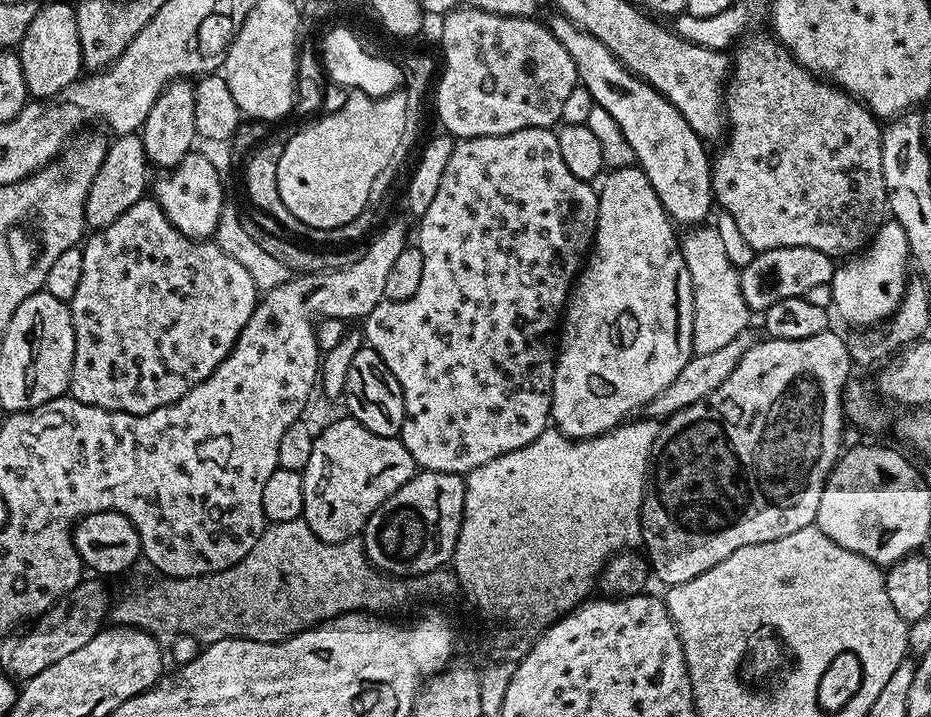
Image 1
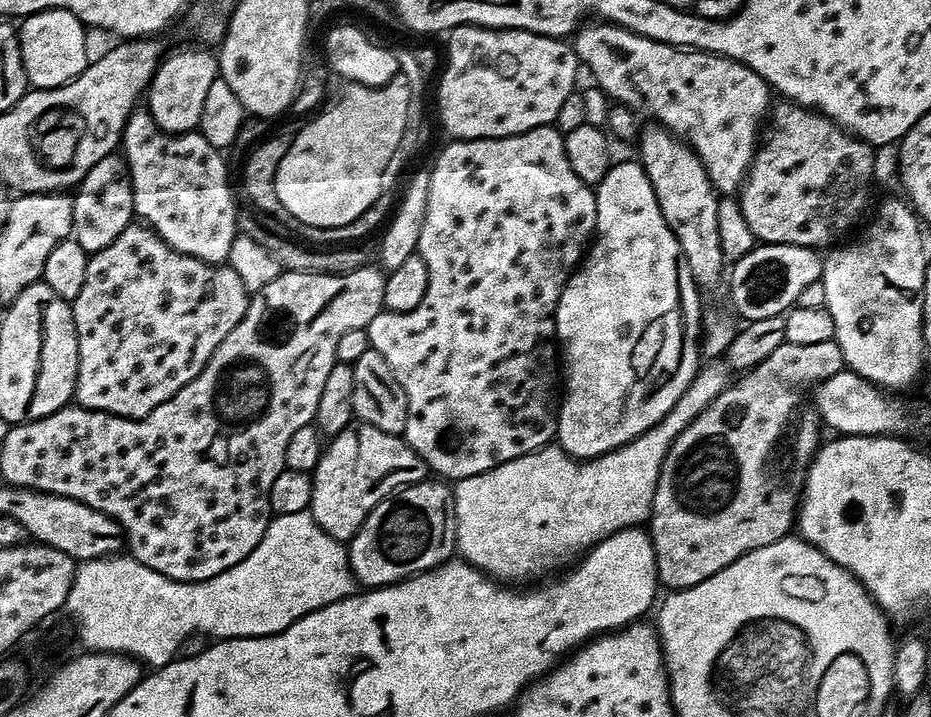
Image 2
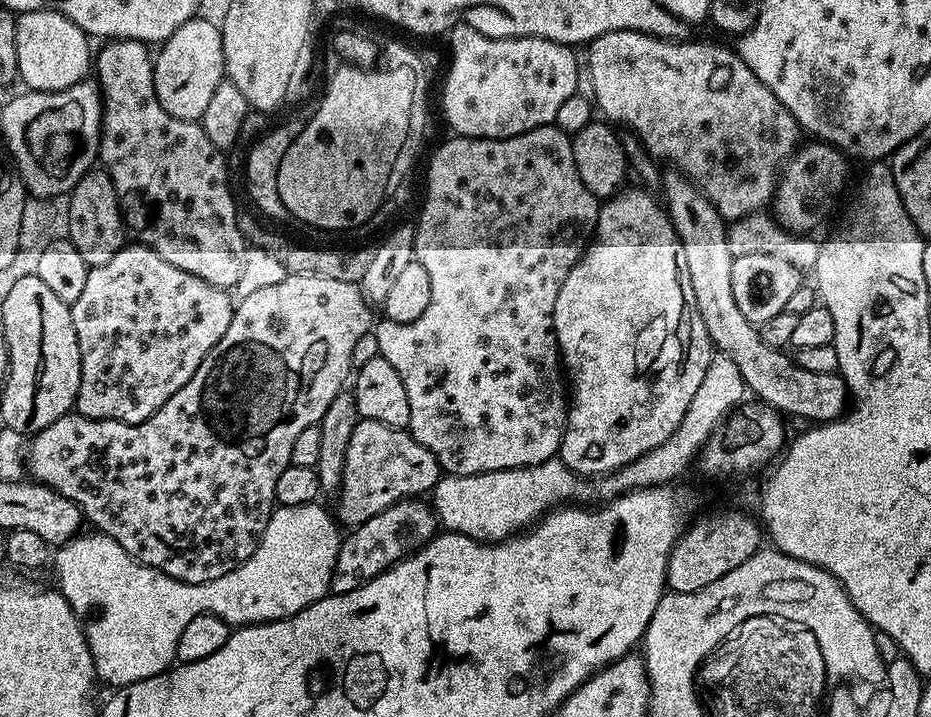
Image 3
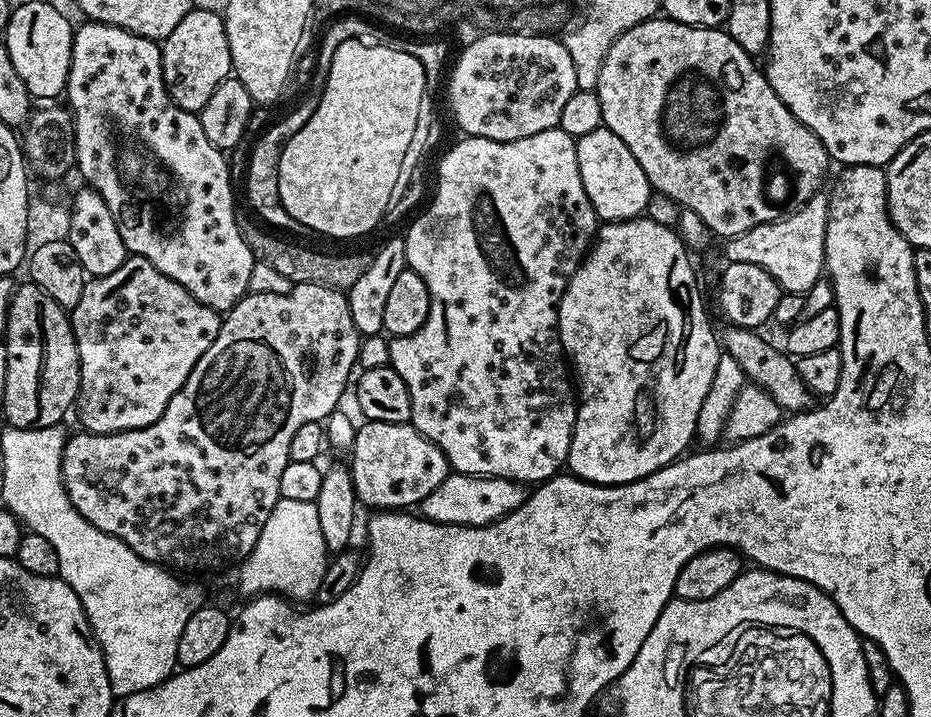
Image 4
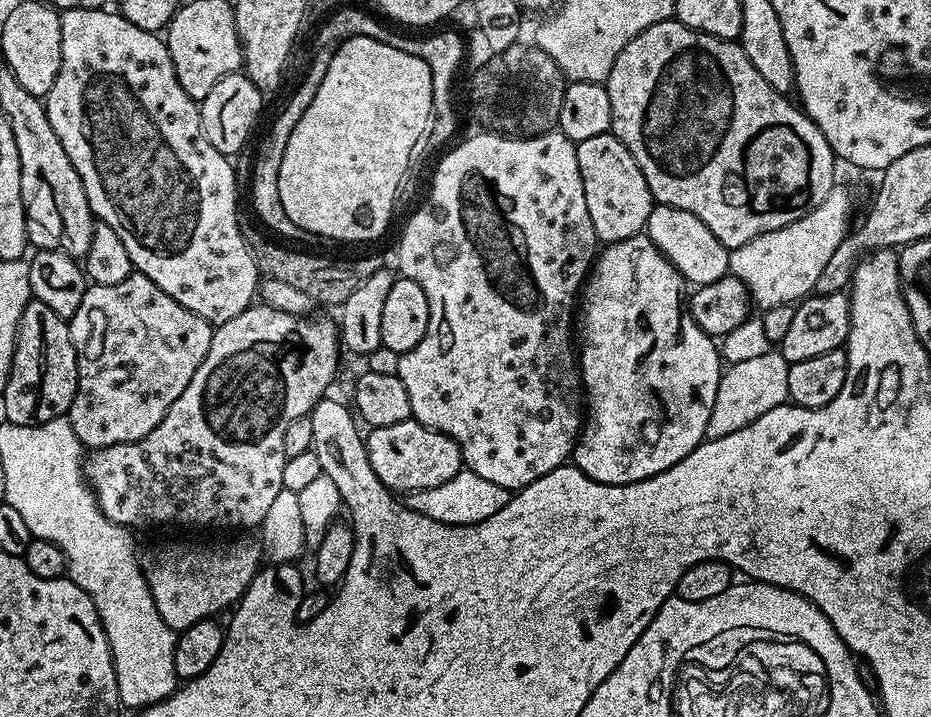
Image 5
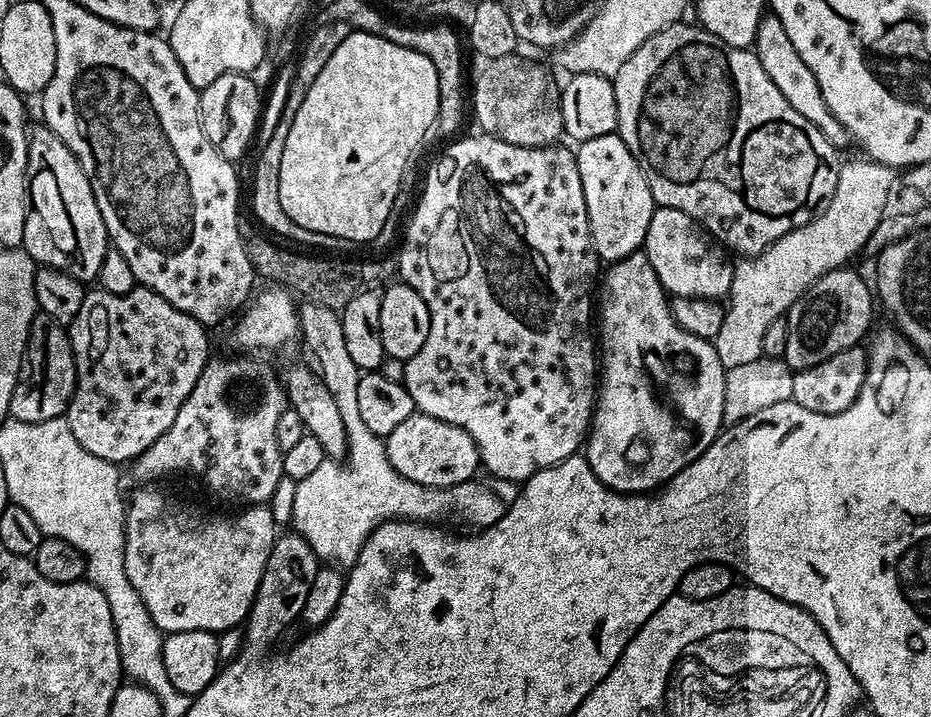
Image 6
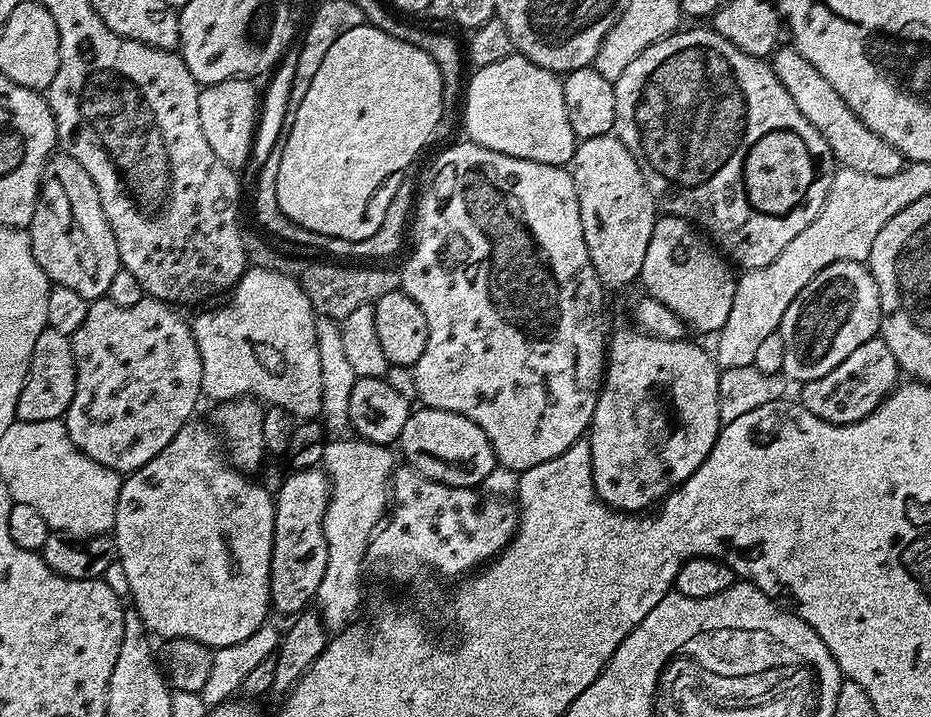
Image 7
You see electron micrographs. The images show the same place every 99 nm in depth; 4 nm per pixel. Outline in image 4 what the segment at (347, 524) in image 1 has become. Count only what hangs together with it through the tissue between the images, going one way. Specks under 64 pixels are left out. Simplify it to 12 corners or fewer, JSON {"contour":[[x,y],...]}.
{"contour":[[364,420],[350,471],[368,510],[423,505],[448,459],[411,424]]}

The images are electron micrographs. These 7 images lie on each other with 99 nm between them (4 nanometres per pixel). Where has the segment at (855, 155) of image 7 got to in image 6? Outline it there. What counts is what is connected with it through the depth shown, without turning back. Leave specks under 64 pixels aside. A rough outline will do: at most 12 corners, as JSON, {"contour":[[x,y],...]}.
{"contour":[[778,17],[754,51],[770,82],[830,146],[850,144]]}

